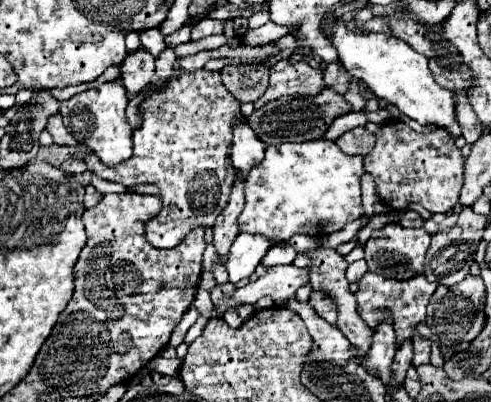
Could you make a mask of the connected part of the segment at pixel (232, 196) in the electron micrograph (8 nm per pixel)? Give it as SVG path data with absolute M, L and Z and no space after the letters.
M237 173L233 185L231 185L231 193L229 193L229 201L225 205L225 209L217 215L215 225L213 225L213 243L217 247L217 253L221 255L221 259L227 259L229 247L235 241L235 237L239 235L239 227L237 227L237 215L241 213L245 199L243 199L243 181L241 175Z

